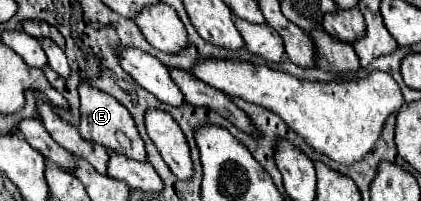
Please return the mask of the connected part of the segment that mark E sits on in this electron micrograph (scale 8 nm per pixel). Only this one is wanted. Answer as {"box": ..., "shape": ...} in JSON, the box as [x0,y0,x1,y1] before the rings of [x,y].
{"box":[77,82,147,160],"shape":[[[81,82],[77,92],[79,92],[79,114],[81,114],[79,134],[85,140],[99,142],[107,150],[125,154],[127,158],[133,158],[133,160],[145,160],[147,158],[143,140],[141,140],[137,128],[135,128],[135,122],[133,122],[131,114],[125,110],[125,106],[121,106],[113,96],[109,96],[101,90],[93,90],[93,86],[89,86],[87,82]]]}

